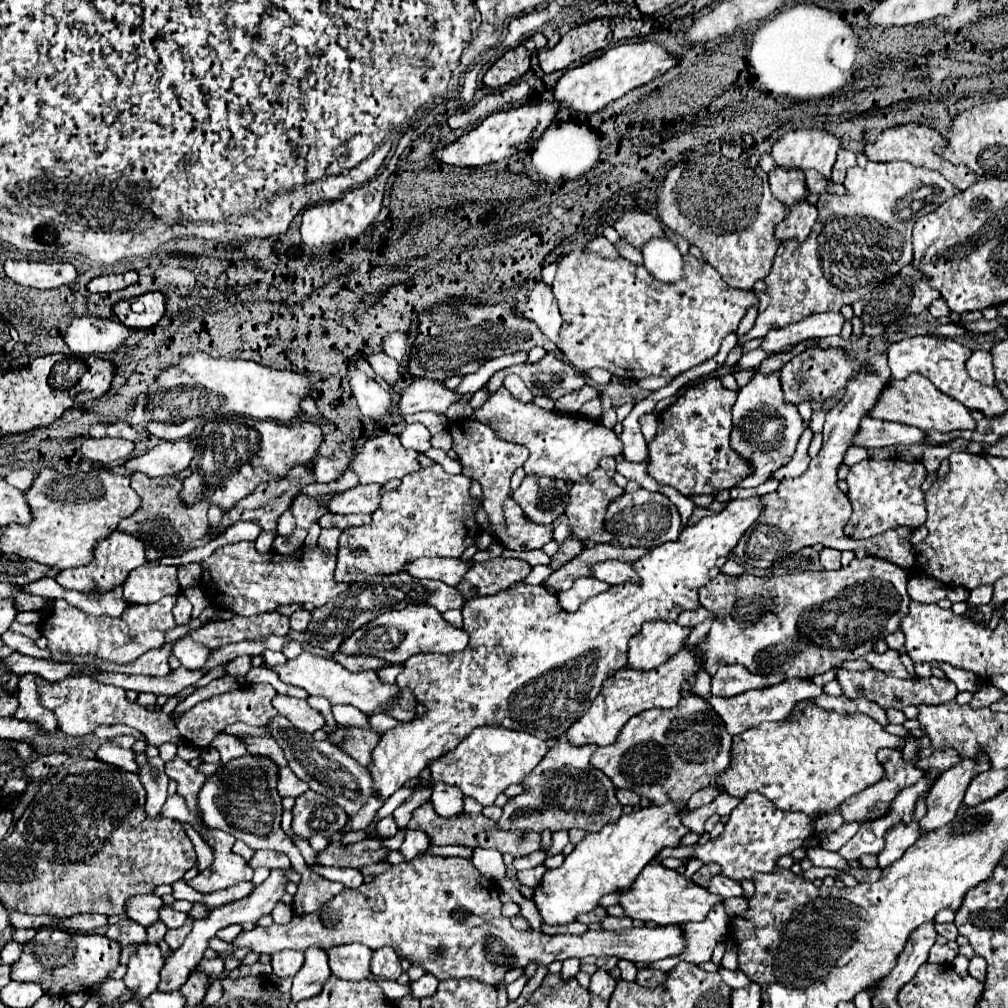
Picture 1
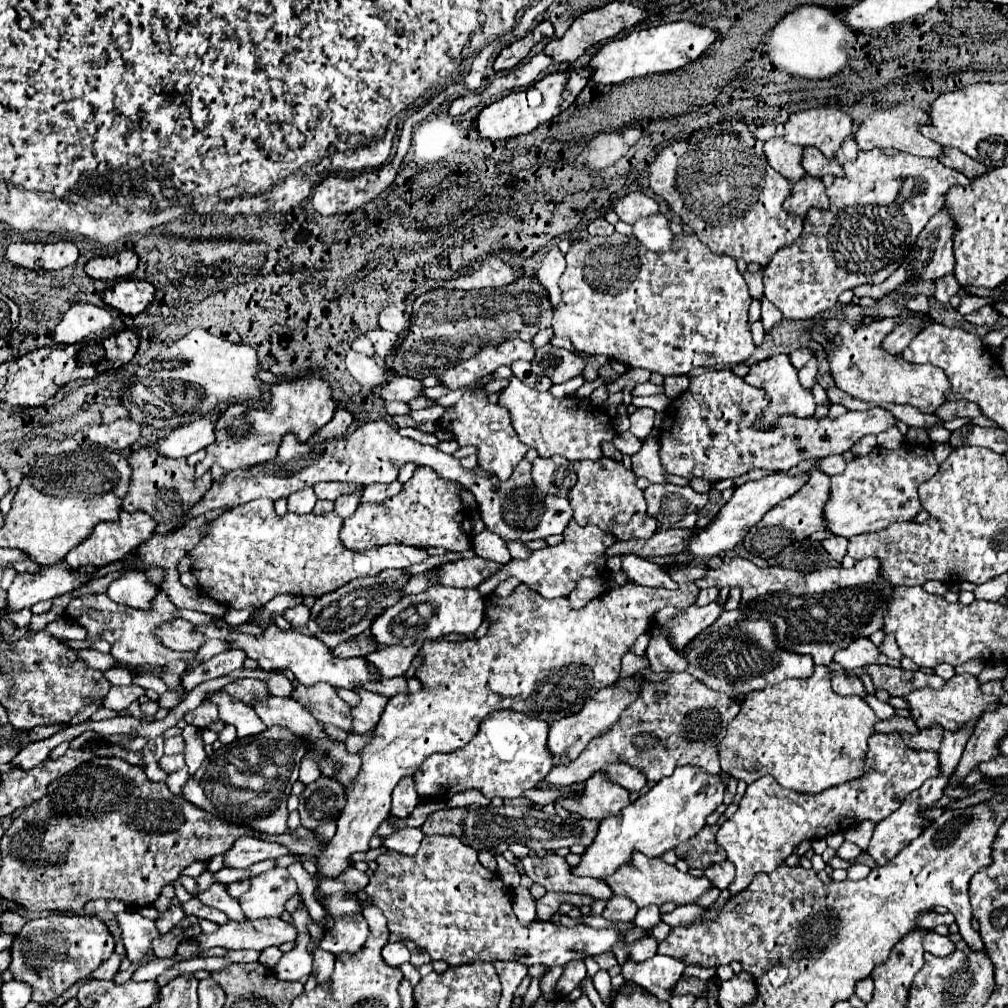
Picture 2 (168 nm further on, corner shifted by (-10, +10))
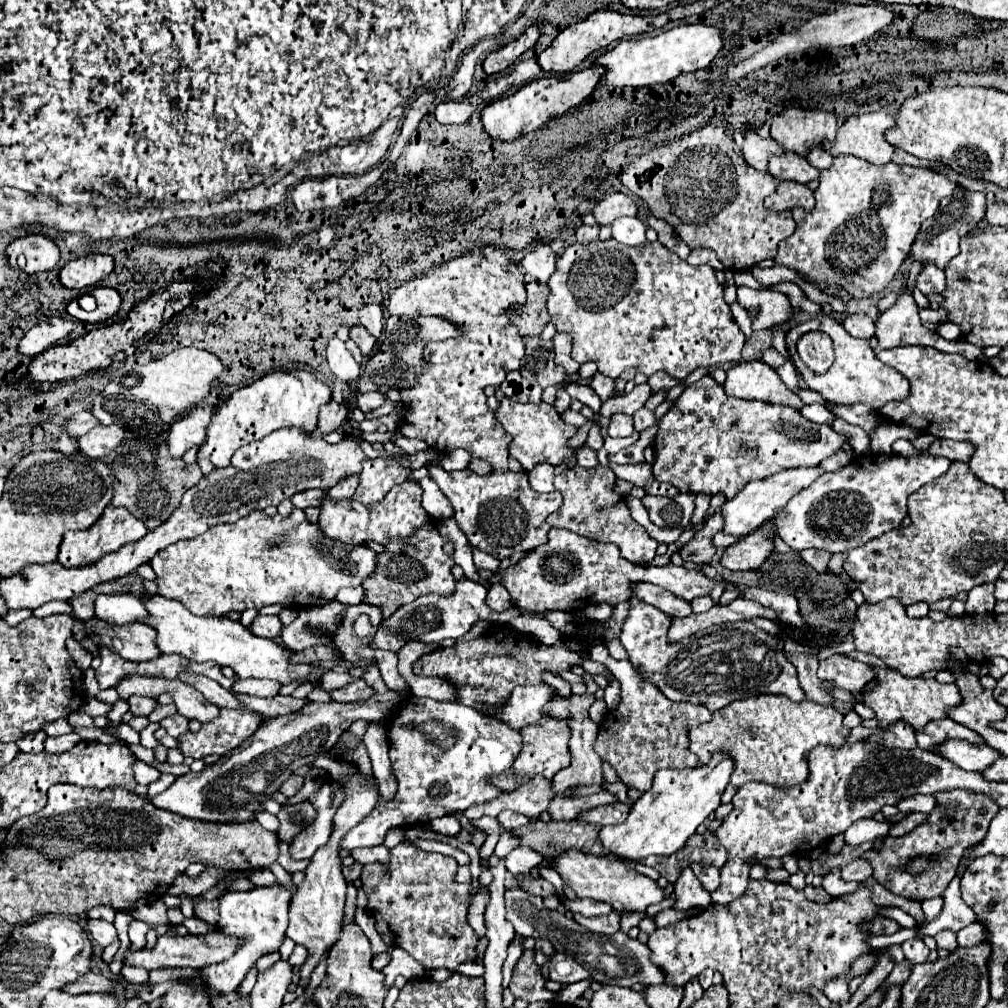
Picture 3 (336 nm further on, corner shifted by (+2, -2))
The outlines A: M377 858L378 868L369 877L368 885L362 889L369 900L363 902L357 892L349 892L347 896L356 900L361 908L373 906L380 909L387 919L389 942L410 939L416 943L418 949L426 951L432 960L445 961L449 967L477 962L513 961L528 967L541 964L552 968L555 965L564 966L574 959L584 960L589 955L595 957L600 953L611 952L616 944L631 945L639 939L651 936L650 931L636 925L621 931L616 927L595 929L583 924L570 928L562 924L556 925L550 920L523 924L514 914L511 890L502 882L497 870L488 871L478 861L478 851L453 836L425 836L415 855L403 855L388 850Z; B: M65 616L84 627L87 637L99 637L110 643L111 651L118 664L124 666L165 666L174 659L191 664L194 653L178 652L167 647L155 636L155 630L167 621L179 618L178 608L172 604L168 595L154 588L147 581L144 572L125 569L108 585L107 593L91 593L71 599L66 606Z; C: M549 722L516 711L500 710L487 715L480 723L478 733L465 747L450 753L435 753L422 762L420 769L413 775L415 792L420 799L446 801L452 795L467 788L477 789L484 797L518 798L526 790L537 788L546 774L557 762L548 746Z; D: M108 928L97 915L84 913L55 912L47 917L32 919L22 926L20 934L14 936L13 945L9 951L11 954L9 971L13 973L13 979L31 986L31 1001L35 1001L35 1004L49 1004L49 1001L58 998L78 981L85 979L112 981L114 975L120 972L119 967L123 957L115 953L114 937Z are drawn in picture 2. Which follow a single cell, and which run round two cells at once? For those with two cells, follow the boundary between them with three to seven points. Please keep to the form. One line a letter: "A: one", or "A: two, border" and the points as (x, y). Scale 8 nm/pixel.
A: one
B: two, border (159, 590), (153, 596), (150, 606), (146, 609), (138, 609), (116, 602), (107, 593)
C: one
D: two, border (114, 951), (100, 965), (88, 978)

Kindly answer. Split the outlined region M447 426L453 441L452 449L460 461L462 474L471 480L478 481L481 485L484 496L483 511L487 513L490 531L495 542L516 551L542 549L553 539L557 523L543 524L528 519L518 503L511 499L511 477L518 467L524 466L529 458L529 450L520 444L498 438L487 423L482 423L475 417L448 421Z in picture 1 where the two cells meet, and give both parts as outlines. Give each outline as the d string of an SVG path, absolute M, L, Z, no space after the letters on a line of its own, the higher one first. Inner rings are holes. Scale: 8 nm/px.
M475 417L460 421L448 421L448 432L452 437L452 449L458 456L462 474L481 485L484 502L483 511L487 513L490 526L504 523L502 505L504 500L511 498L511 477L523 467L529 458L529 450L517 443L504 441L494 433L487 423L482 423Z
M511 498L504 500L502 509L504 523L490 526L495 542L501 546L516 551L542 549L553 539L557 523L543 524L528 519Z

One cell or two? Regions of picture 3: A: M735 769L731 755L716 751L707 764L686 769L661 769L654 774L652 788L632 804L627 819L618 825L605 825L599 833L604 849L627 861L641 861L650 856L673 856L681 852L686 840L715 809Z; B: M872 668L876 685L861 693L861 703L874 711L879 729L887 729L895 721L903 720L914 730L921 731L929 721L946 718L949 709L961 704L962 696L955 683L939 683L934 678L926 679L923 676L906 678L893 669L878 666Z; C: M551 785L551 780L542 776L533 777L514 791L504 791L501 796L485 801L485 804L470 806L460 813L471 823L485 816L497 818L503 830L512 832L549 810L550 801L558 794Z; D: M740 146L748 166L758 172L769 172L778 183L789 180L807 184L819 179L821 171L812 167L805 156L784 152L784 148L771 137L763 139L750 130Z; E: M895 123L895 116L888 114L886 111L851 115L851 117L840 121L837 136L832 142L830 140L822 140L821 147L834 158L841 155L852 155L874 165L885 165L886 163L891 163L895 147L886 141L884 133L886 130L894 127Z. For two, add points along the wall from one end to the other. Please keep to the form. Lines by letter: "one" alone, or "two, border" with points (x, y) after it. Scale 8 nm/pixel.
A: one
B: one
C: two, border (497, 818), (505, 809), (508, 809), (520, 812), (530, 820)
D: two, border (784, 152), (773, 154), (768, 158), (768, 171)
E: one

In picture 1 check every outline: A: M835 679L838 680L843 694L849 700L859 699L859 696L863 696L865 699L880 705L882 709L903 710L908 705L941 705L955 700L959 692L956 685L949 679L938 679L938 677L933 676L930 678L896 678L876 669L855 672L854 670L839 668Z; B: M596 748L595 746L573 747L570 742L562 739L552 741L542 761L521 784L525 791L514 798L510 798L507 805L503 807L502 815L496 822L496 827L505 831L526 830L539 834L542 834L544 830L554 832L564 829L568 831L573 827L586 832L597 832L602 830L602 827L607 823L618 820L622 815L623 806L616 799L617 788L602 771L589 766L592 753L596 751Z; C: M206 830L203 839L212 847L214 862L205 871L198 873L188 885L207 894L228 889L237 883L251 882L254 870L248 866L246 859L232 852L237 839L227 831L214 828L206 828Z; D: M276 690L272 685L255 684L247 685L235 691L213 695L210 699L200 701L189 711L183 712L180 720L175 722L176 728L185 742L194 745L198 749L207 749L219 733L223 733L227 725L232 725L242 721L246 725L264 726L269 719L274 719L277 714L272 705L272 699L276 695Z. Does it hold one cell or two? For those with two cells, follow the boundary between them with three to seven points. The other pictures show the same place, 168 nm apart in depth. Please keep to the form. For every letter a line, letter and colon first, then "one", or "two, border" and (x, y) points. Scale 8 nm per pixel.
A: one
B: one
C: one
D: one

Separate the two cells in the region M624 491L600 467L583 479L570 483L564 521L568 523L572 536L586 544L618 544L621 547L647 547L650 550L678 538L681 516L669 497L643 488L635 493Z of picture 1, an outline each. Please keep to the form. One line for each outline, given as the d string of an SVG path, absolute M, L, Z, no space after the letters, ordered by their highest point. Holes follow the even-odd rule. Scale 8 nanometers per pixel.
M600 467L583 479L570 483L569 503L565 509L564 521L568 523L572 536L586 544L617 544L616 535L605 528L605 516L610 503L620 498L624 491L614 478L609 477Z
M640 488L635 493L624 493L610 503L605 516L605 528L616 535L617 544L621 547L647 547L651 550L676 540L681 532L680 521L680 512L669 497Z

